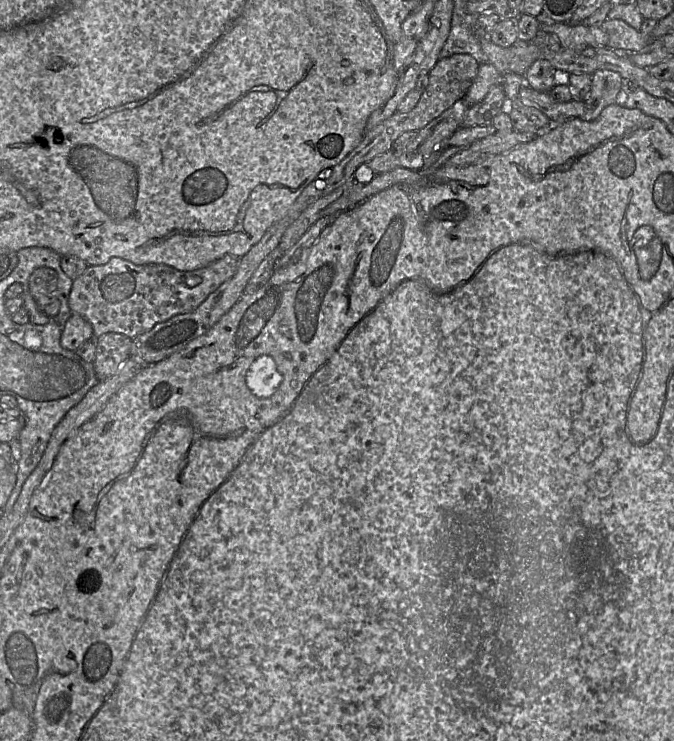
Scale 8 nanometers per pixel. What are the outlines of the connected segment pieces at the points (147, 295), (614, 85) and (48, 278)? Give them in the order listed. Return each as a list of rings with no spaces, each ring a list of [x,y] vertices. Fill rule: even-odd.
[[[226,255],[206,267],[180,271],[164,264],[136,265],[112,258],[100,266],[88,266],[76,280],[69,296],[73,314],[85,318],[92,326],[94,339],[107,333],[135,338],[157,323],[175,315],[193,312],[206,298],[236,273],[240,258]]]
[[[598,70],[592,74],[591,90],[586,99],[587,110],[583,120],[596,120],[604,108],[621,103],[619,93],[622,85],[627,83],[611,70]]]
[[[41,267],[34,270],[29,278],[29,289],[38,308],[50,318],[55,318],[61,308],[61,302],[58,298],[53,297],[52,293],[57,288],[58,276],[55,270],[49,267]]]

